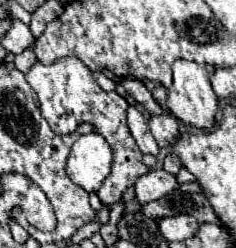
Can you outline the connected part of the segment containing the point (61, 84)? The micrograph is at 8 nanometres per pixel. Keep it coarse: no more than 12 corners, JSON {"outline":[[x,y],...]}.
{"outline":[[76,56],[26,72],[56,134],[90,122],[114,164],[98,196],[114,204],[148,168],[126,100]]}

